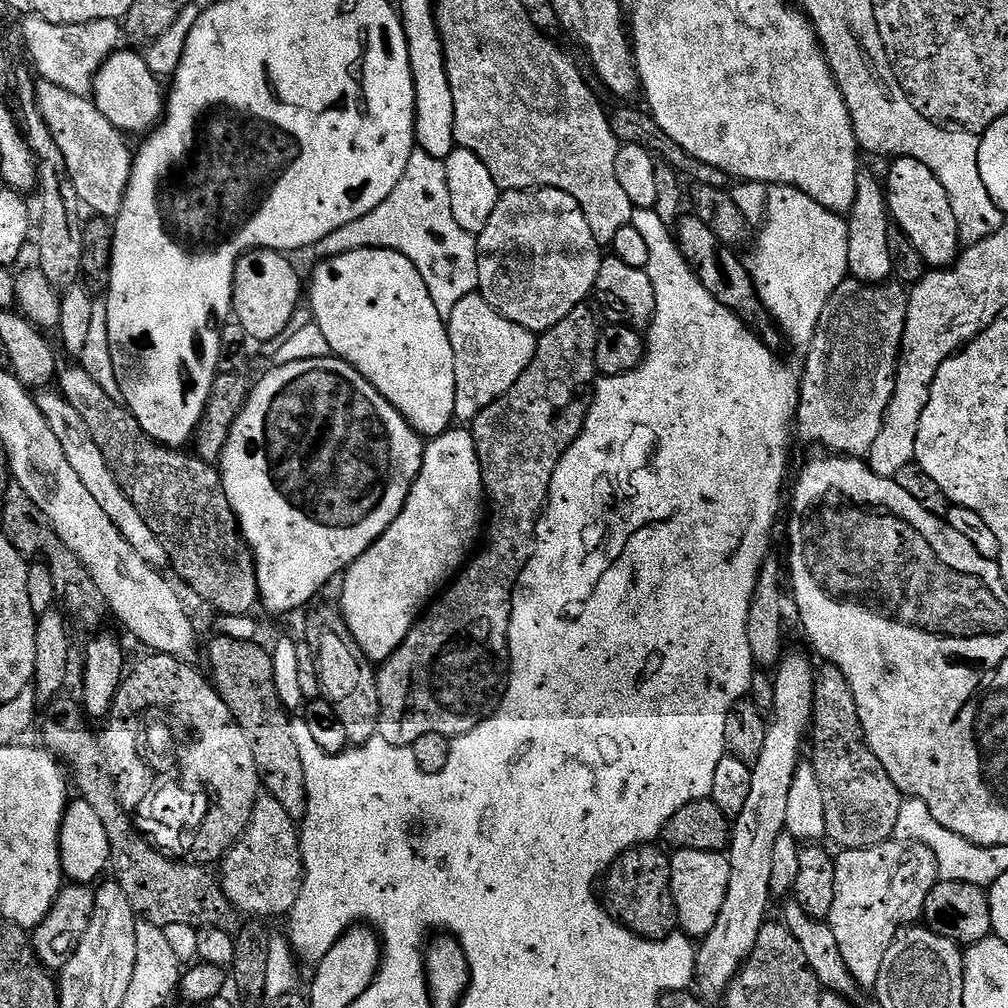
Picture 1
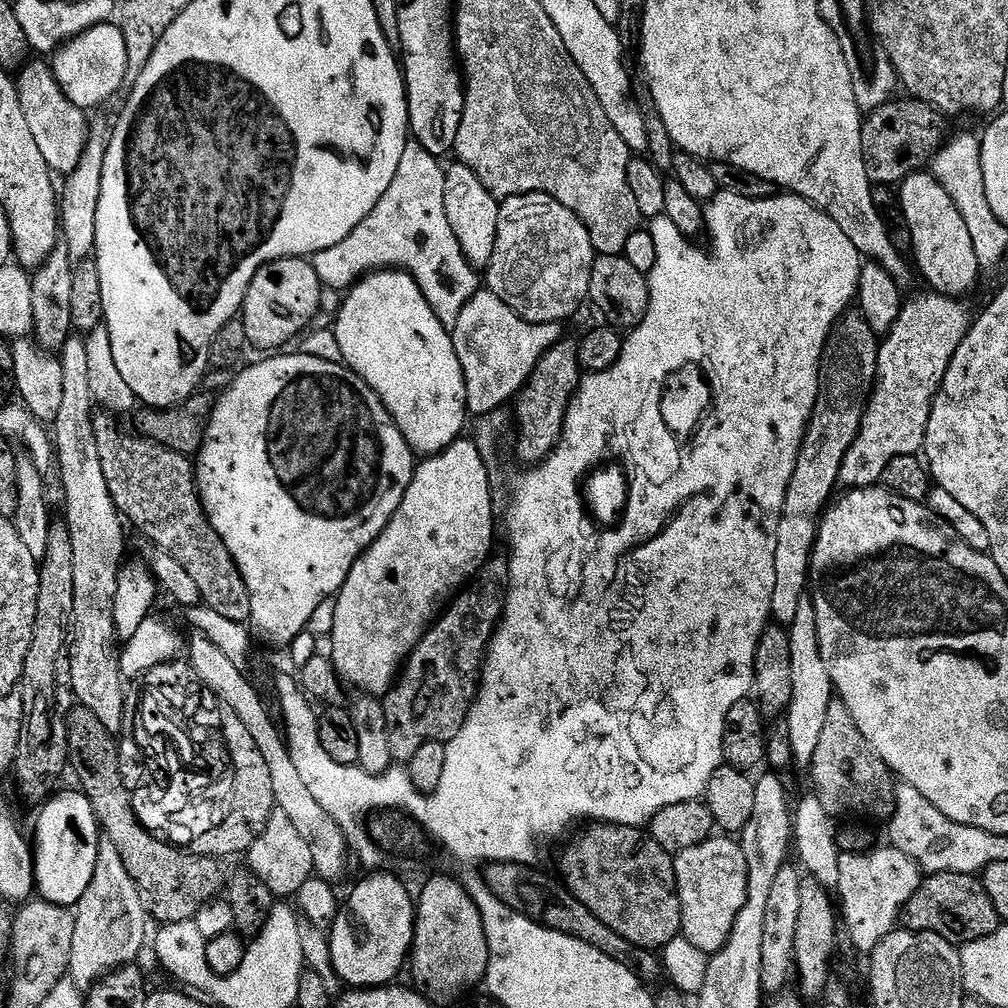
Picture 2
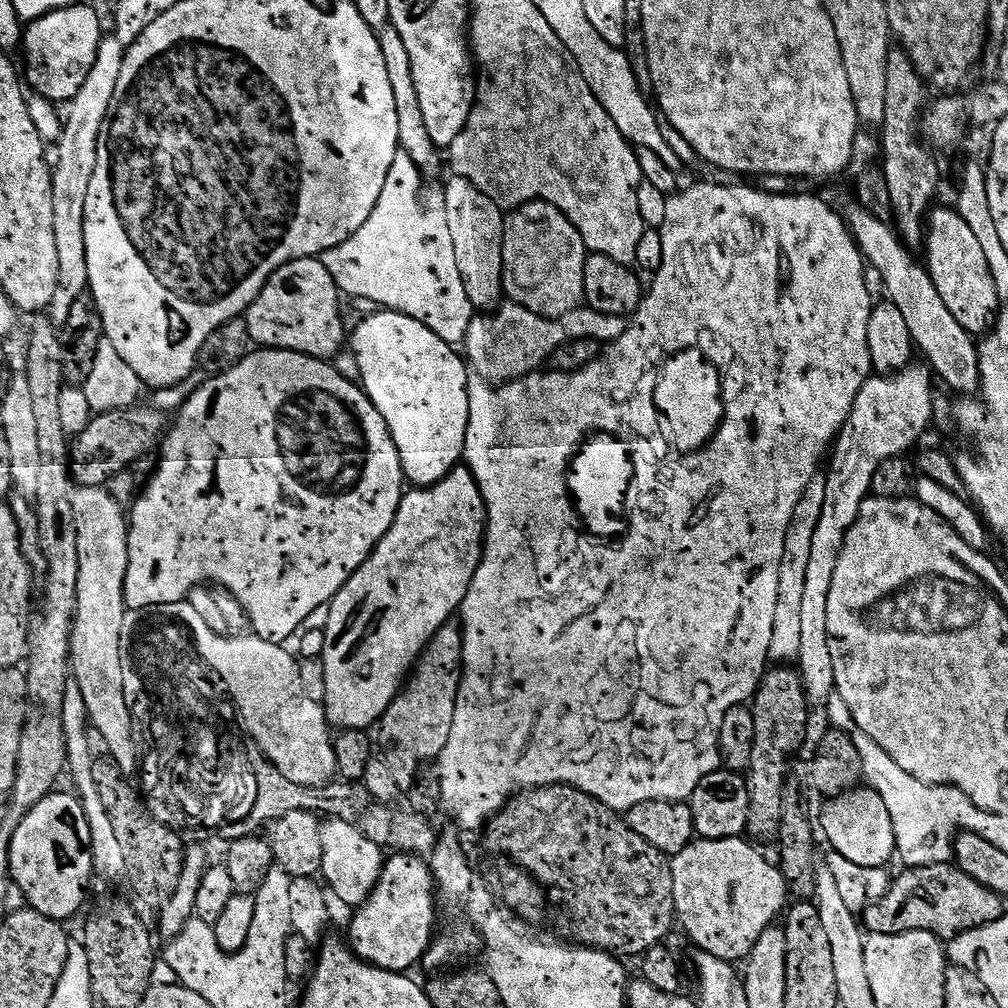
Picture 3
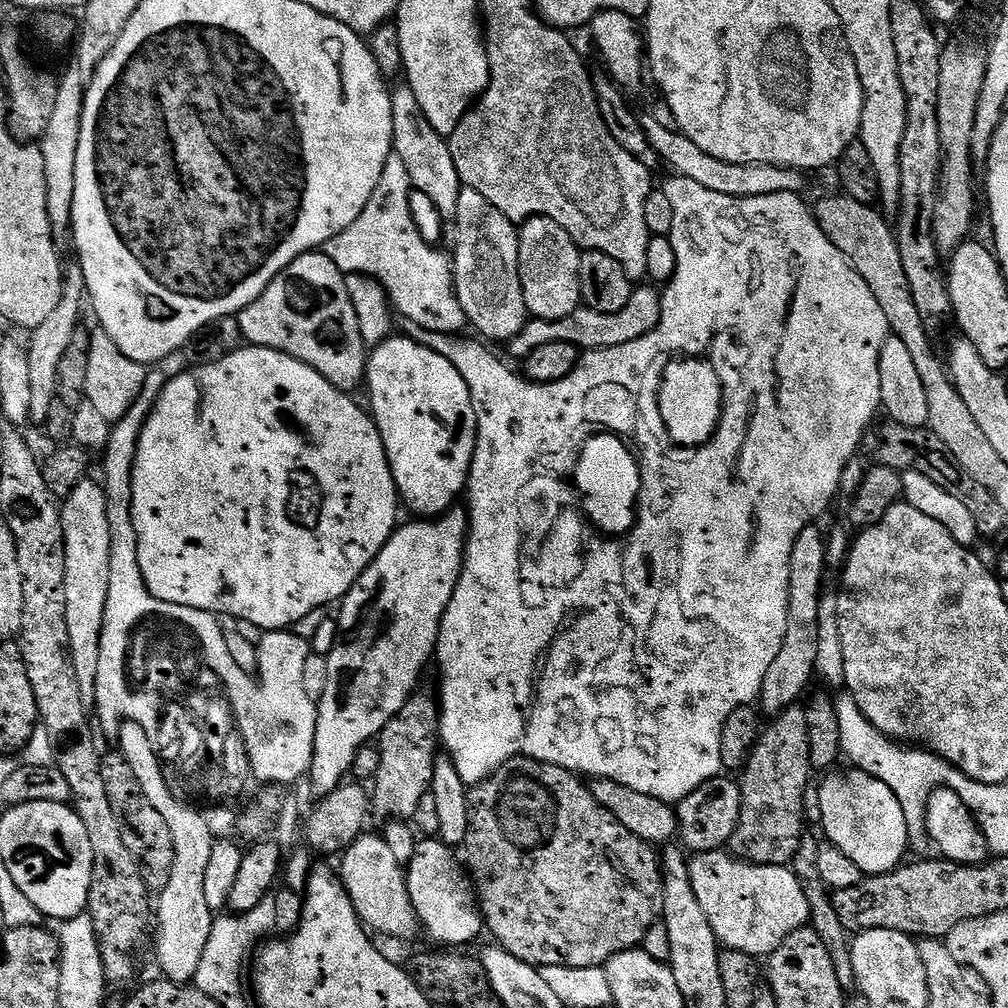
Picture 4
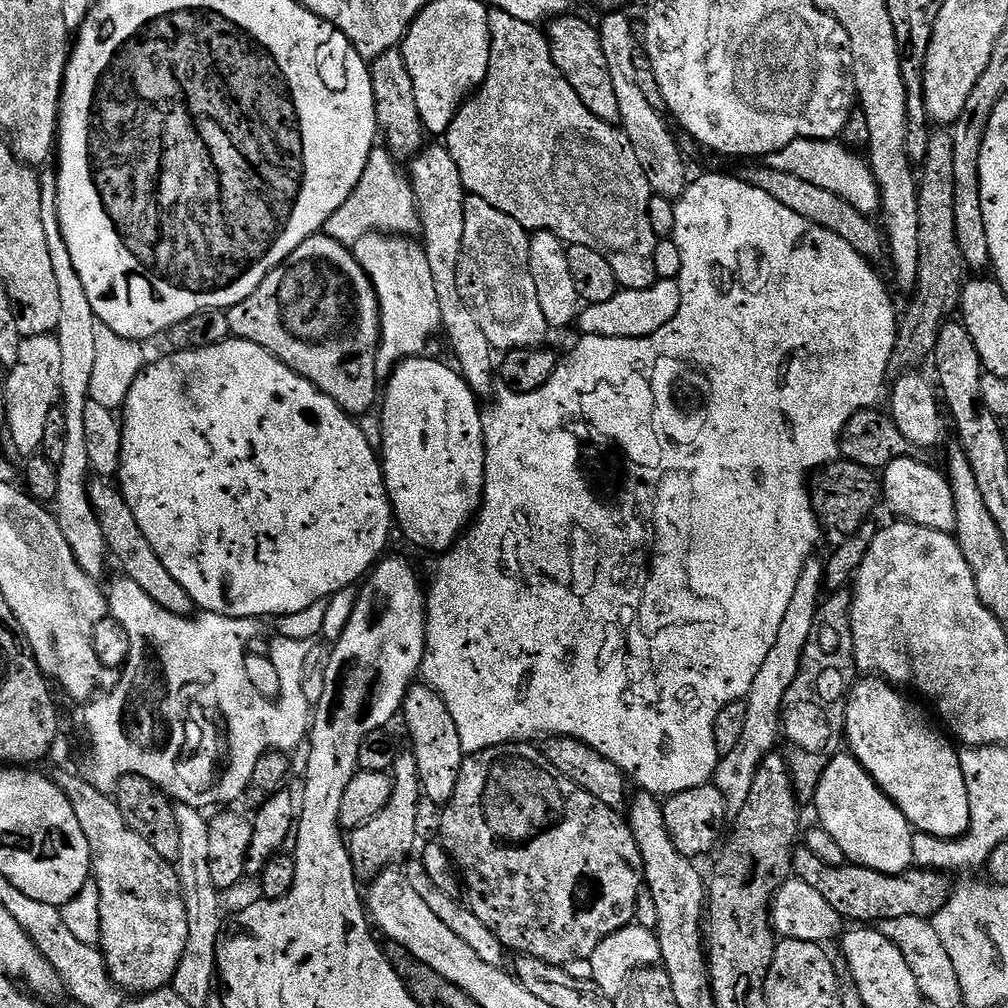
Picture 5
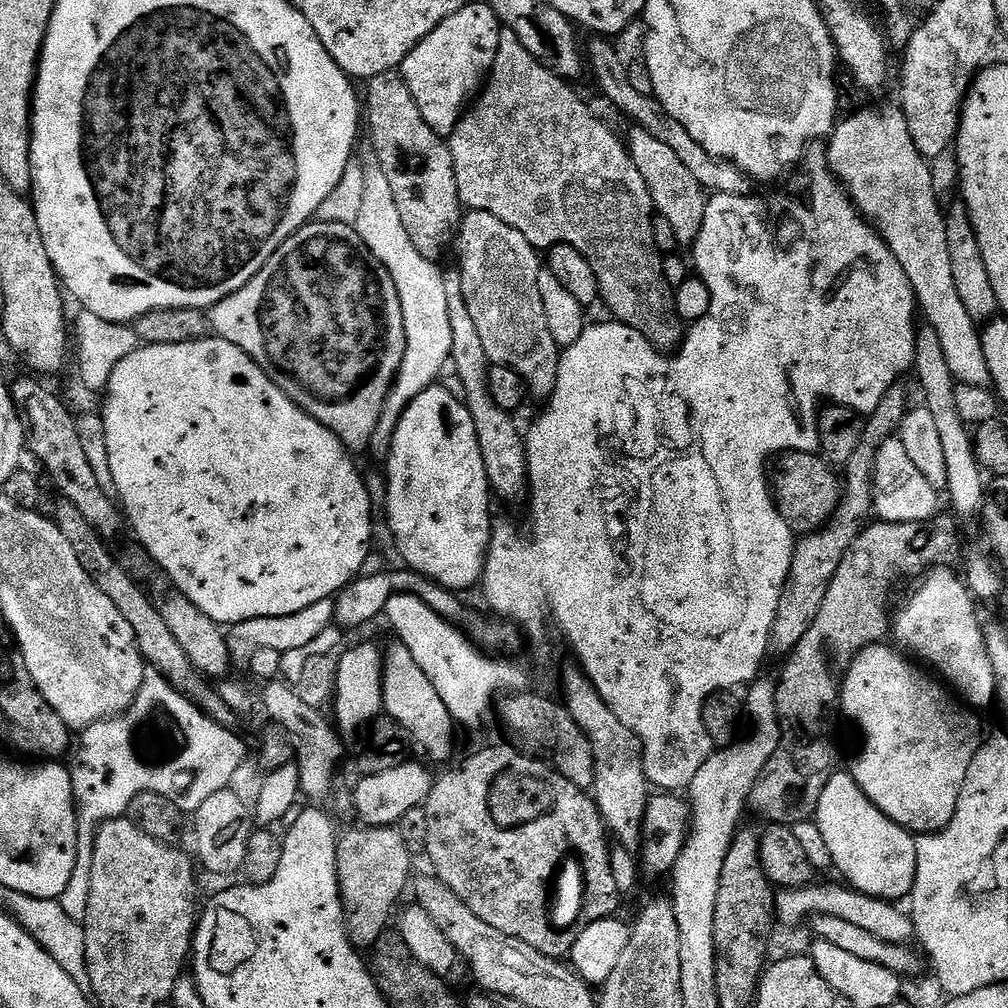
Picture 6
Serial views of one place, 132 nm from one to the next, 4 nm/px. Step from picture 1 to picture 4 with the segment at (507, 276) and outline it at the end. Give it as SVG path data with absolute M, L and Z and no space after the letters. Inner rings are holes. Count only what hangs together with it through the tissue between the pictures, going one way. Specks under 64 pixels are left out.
M532 216L523 221L518 228L520 241L518 242L518 274L522 278L522 298L526 298L529 317L537 320L561 320L574 314L576 308L581 307L580 279L578 266L580 265L580 245L554 222L545 216Z

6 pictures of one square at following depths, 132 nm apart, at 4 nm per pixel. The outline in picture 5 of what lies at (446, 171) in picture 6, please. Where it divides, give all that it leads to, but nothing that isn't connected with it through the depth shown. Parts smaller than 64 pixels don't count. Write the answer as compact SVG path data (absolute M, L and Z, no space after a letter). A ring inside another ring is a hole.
M393 50L371 61L370 82L374 86L376 123L382 133L383 143L397 161L411 161L412 157L425 147L426 133L422 118L418 114L418 106L414 98L414 82L410 78L410 70L406 70L403 51Z

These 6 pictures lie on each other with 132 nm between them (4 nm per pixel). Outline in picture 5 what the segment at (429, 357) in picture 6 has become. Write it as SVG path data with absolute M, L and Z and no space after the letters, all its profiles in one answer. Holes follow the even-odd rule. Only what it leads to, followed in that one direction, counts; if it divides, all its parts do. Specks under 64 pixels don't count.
M369 238L355 245L354 251L361 261L377 260L380 264L368 264L366 271L372 283L376 285L376 295L380 298L380 347L376 350L376 375L387 378L404 360L421 355L420 352L432 340L435 332L441 331L440 311L438 310L438 294L434 290L434 282L430 278L430 266L422 263L422 248L419 243L411 244L404 238Z

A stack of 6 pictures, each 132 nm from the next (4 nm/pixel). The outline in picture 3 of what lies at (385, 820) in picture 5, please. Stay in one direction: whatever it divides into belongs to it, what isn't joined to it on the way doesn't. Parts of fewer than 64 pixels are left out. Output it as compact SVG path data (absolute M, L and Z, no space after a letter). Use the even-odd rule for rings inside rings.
M449 622L440 627L438 634L434 634L416 661L406 687L394 698L384 717L378 721L378 744L385 748L383 759L390 762L401 785L411 784L421 768L443 757L446 742L450 742L450 730L454 726L454 710L463 673L464 634L459 623Z

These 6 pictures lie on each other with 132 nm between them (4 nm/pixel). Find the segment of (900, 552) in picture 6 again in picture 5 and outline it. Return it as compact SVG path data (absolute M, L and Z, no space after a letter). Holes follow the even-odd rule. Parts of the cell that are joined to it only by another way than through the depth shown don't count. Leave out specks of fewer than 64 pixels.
M836 590L829 596L832 597L828 601L825 599L816 609L798 678L794 678L790 690L786 690L780 711L783 739L792 743L792 749L786 752L788 772L796 788L796 799L800 802L815 801L820 775L835 756L841 755L845 743L844 709L841 705L858 676L850 631L849 593Z

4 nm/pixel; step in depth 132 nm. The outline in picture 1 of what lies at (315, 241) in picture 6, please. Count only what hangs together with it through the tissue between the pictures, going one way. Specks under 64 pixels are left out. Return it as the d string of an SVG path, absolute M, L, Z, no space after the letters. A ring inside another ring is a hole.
M255 248L253 252L247 252L236 264L234 270L234 286L232 287L232 310L235 323L250 334L258 342L283 337L288 331L290 320L294 312L302 304L302 284L300 288L300 276L296 268L291 264L289 257L282 252L275 252L269 248Z

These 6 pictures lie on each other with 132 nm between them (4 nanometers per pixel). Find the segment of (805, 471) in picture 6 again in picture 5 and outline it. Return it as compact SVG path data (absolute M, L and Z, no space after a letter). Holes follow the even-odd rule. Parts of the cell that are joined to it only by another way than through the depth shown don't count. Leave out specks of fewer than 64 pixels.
M841 458L835 464L819 469L810 484L810 497L812 513L816 516L823 539L829 540L832 546L845 544L862 525L869 523L871 516L868 515L875 510L881 492L877 473L849 460Z

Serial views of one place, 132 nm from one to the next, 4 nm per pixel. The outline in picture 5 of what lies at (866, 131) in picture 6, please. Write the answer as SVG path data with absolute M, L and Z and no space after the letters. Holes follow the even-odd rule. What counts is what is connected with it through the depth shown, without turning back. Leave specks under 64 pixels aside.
M795 140L790 142L790 146L770 153L766 164L774 170L794 174L794 178L802 178L802 182L810 182L810 186L830 190L830 194L838 194L838 198L850 202L850 206L854 206L854 210L858 210L864 216L872 218L880 211L880 191L871 164L859 151L846 147L842 142Z

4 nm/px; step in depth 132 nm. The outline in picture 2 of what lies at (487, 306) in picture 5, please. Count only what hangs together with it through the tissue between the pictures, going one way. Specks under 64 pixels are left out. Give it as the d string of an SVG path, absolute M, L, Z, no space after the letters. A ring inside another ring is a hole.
M452 162L447 165L444 181L446 182L446 218L450 218L450 230L454 230L454 238L458 238L458 246L462 246L462 254L477 270L487 269L490 258L494 258L494 242L498 238L498 214L501 201L478 182L478 174L466 165Z

